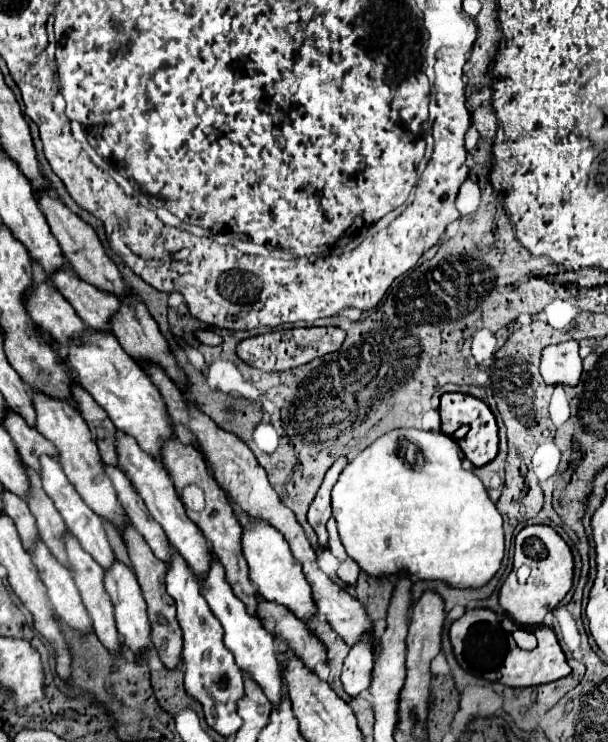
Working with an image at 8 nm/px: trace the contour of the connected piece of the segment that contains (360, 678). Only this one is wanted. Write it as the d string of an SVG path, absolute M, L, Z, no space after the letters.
M364 634L364 638L360 638L360 642L356 642L356 646L350 648L344 660L342 682L344 682L344 690L350 696L356 696L370 686L370 672L374 660L372 650L368 650L370 642L372 642L372 634Z

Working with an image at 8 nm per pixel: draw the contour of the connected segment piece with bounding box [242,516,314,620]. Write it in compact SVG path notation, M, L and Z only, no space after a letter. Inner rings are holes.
M248 516L248 522L242 524L242 550L248 562L248 568L250 568L250 580L260 590L260 594L264 594L264 598L268 600L274 600L290 608L300 620L308 620L314 612L310 584L306 582L302 574L302 566L292 556L290 546L284 540L284 536L278 530L274 530L272 524L264 522L262 518Z

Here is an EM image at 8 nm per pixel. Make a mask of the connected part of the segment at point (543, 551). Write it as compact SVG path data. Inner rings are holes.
M532 524L524 526L516 534L516 544L514 544L514 570L510 576L504 580L498 600L500 606L518 622L520 626L534 626L544 620L544 616L556 608L556 604L566 596L566 592L572 588L572 574L574 574L574 558L570 552L570 546L560 538L560 534L546 526L546 524ZM520 564L530 566L530 576L524 584L518 582L516 578L516 568Z

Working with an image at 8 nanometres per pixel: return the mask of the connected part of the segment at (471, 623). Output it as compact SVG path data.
M472 608L466 610L462 618L452 622L448 636L452 642L454 656L458 664L484 680L500 682L504 686L538 686L548 684L554 680L560 680L570 674L570 666L566 662L566 656L556 640L556 634L548 626L536 626L536 638L538 646L532 652L526 652L518 648L518 644L512 638L512 632L516 630L516 624L508 616L508 626L502 626L502 618L488 610L488 608Z

